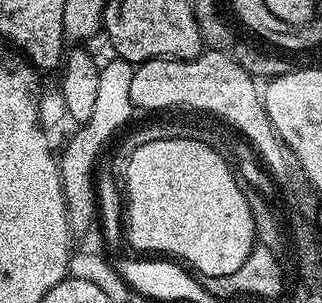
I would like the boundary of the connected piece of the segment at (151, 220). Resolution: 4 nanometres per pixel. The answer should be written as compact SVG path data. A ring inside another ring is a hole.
M164 139L153 141L150 144L141 145L133 153L133 159L128 163L128 220L130 221L130 230L133 233L133 239L129 243L133 249L150 252L146 250L155 250L153 252L158 256L169 256L174 260L181 260L187 267L195 266L197 273L202 276L228 276L248 260L248 252L256 244L254 220L252 212L249 210L248 200L245 199L243 183L236 177L235 171L230 171L231 163L226 161L213 148L206 143L201 143L196 139Z

